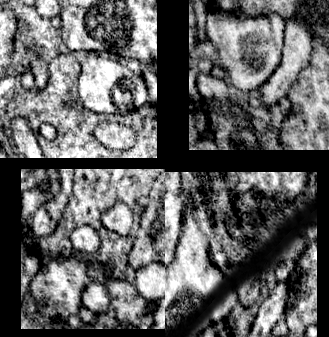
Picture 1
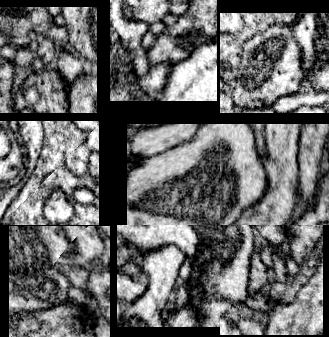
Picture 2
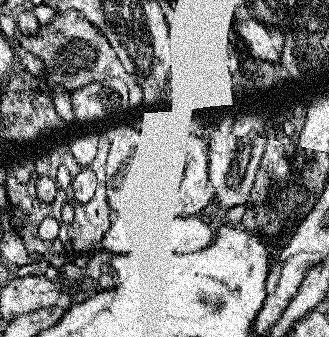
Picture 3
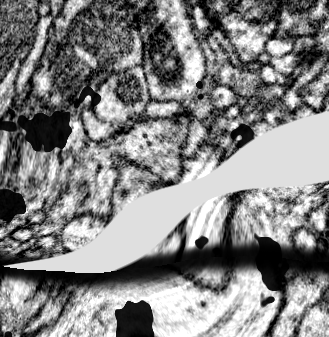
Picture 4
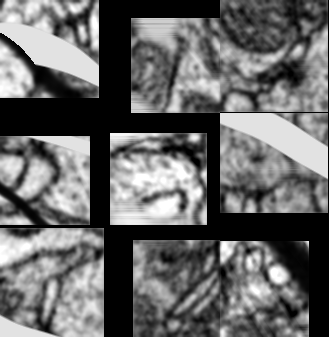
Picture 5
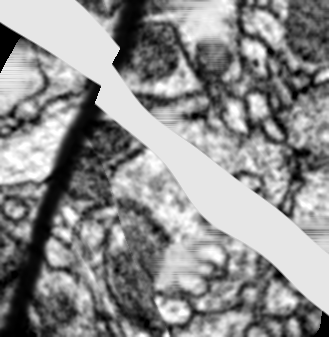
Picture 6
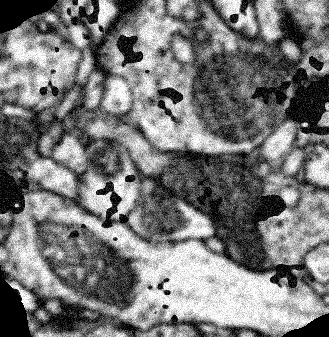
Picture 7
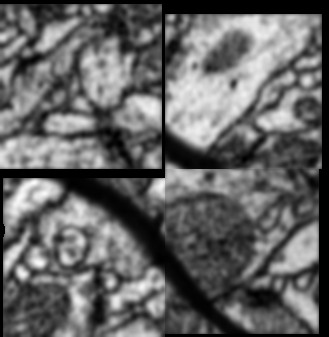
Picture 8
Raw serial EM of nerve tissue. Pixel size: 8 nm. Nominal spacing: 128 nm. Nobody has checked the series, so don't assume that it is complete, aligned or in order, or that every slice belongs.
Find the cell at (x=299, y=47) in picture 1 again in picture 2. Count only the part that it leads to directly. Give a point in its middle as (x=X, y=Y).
(x=222, y=236)

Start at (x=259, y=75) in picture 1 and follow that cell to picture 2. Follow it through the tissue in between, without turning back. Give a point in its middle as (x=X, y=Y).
(x=147, y=232)

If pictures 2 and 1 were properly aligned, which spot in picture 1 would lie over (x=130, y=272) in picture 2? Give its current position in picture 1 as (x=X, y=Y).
(x=235, y=85)

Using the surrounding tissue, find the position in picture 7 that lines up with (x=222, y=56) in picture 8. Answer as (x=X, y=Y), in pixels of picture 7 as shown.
(x=75, y=260)

